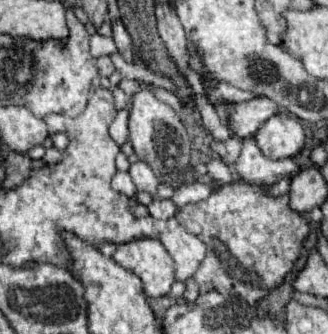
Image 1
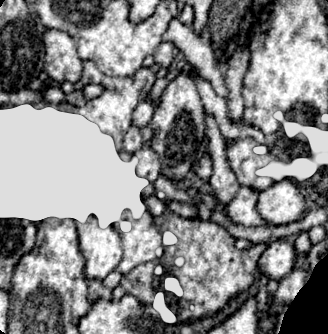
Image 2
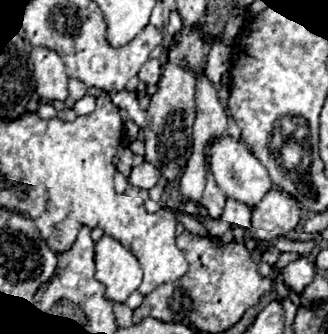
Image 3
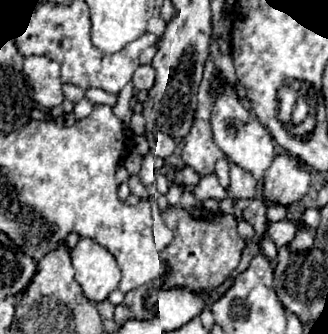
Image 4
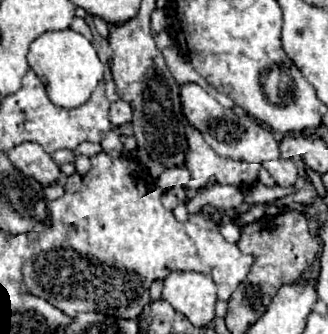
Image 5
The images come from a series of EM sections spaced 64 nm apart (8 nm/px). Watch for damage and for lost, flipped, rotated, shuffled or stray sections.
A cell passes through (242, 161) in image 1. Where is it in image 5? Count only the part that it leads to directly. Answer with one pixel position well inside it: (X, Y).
(286, 173)

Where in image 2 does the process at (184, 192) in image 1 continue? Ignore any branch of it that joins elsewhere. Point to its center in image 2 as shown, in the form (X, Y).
(186, 211)

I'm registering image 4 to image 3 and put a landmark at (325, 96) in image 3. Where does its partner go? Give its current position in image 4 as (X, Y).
(327, 58)

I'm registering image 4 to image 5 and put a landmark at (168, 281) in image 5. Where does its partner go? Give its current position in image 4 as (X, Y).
(82, 248)

